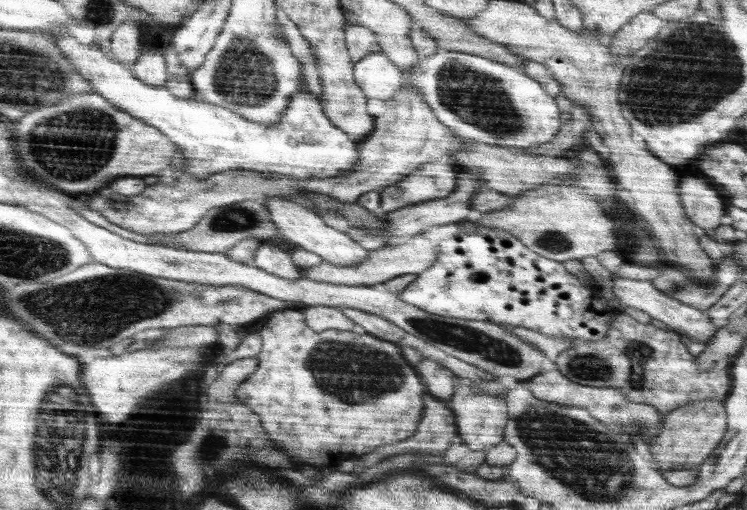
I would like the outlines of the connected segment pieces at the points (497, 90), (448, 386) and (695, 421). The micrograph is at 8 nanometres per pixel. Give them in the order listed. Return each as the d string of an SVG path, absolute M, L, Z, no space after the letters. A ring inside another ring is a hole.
M438 50L428 58L418 59L416 66L406 72L382 51L373 52L359 60L354 65L354 78L357 85L365 92L368 98L378 98L378 100L388 100L394 97L394 92L404 86L415 87L424 95L426 103L430 109L437 114L438 121L444 123L458 137L476 140L476 142L486 142L494 146L528 148L532 144L544 144L550 142L556 132L560 130L560 110L558 104L552 96L544 92L544 87L536 82L524 70L501 63L492 59L486 60L484 56L472 56L464 52Z
M428 359L420 360L416 370L422 374L422 382L426 382L430 395L447 404L454 394L455 374L438 362Z
M698 400L692 404L681 406L680 409L672 410L665 416L662 429L658 435L649 442L648 450L651 452L653 466L656 465L660 471L676 470L676 468L698 468L705 463L714 449L720 446L721 439L725 436L728 428L728 412L725 410L725 403L718 400Z

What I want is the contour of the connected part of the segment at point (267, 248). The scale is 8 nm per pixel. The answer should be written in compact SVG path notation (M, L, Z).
M260 244L256 252L255 265L278 278L296 282L300 279L299 267L293 264L292 252L272 244Z

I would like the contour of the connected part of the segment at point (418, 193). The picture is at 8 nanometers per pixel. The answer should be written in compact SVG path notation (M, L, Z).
M443 157L437 162L419 167L396 185L379 190L381 205L385 213L408 206L438 201L450 197L457 186L457 175L453 158Z

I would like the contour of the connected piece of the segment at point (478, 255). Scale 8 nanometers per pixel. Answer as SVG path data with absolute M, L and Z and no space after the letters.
M451 223L433 226L416 235L437 244L438 257L436 263L428 270L421 272L412 284L408 284L398 293L403 302L422 308L427 312L448 314L462 320L478 320L495 322L503 325L522 326L546 336L582 338L588 342L598 342L609 334L610 324L618 314L627 310L622 302L614 304L612 300L603 300L601 287L586 286L574 274L570 274L562 262L552 260L534 253L534 250L508 232L484 226L461 226Z

